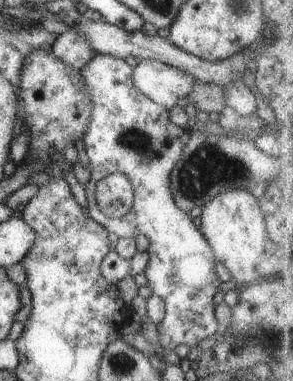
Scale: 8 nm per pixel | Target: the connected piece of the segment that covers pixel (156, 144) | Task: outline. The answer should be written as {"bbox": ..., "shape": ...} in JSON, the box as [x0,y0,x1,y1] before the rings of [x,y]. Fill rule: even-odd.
{"bbox":[80,53,221,355],"shape":[[[96,53],[80,70],[91,98],[91,118],[83,134],[90,167],[86,176],[88,216],[119,238],[147,236],[149,262],[143,274],[154,296],[165,302],[165,314],[159,322],[159,343],[167,355],[179,351],[196,353],[197,345],[220,333],[214,314],[213,298],[221,283],[215,272],[215,254],[206,236],[193,224],[185,210],[180,210],[171,195],[171,172],[179,162],[190,132],[169,119],[170,112],[142,94],[133,82],[133,69],[125,59]],[[112,173],[122,173],[131,180],[134,206],[123,218],[108,218],[98,211],[95,199],[99,180]]]}

